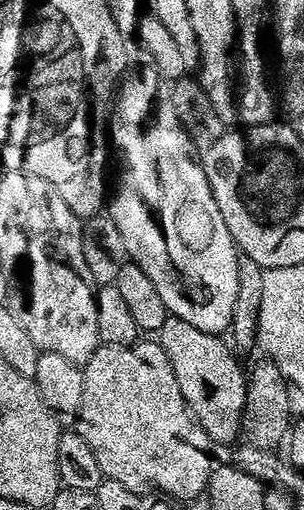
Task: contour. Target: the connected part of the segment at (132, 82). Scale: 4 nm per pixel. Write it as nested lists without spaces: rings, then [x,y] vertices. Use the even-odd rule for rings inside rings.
[[[152,65],[134,69],[132,72],[133,75],[130,73],[120,83],[115,94],[115,101],[111,106],[111,142],[115,150],[115,145],[117,145],[117,150],[121,153],[121,179],[117,182],[117,191],[114,194],[112,191],[111,194],[111,206],[113,202],[111,216],[115,220],[115,228],[119,228],[120,234],[123,235],[123,248],[128,261],[134,262],[139,268],[143,268],[143,272],[147,272],[147,277],[151,279],[151,284],[155,284],[159,296],[163,296],[163,304],[172,317],[187,320],[187,324],[195,324],[195,328],[199,328],[199,332],[224,335],[232,327],[235,300],[239,293],[239,251],[233,242],[231,232],[227,232],[227,224],[223,224],[223,216],[219,216],[219,204],[215,204],[215,196],[211,196],[211,184],[207,184],[207,176],[195,153],[195,147],[189,141],[185,129],[179,124],[179,116],[175,116],[173,99],[170,91],[163,85],[161,75],[153,69]]]

